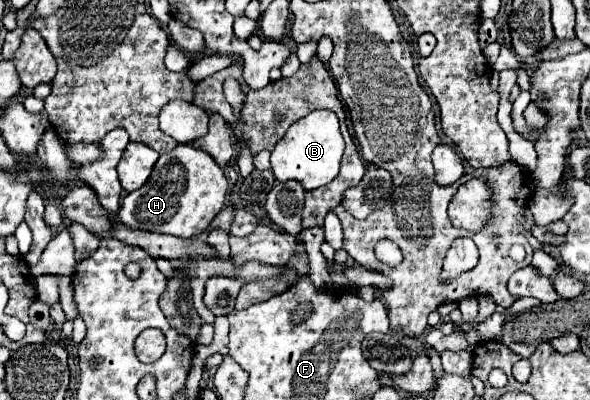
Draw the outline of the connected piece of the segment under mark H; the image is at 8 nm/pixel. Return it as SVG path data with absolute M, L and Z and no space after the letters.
M179 143L173 151L159 157L143 187L125 195L119 219L129 229L171 233L185 239L197 237L207 231L213 217L223 209L225 197L227 179L215 159L189 143Z

